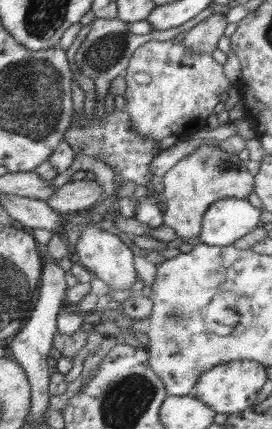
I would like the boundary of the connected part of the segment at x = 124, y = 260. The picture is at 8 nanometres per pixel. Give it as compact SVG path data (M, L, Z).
M85 224L81 230L81 237L74 251L75 261L91 270L97 278L105 281L110 289L121 291L131 290L131 286L138 279L134 266L134 255L131 249L115 234L99 230L97 226Z

